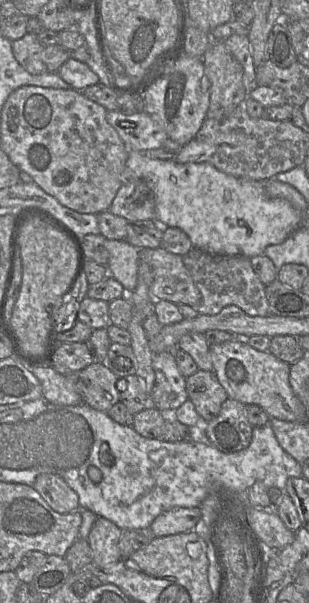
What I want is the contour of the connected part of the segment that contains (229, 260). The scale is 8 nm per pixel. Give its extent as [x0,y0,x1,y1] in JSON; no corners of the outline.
[182,247,270,316]

